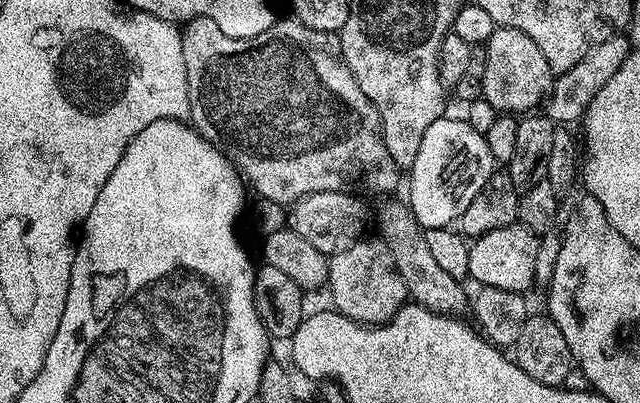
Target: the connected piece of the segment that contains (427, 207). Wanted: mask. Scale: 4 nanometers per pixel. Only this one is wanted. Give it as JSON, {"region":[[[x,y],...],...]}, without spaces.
{"region":[[[444,118],[433,122],[433,126],[425,130],[425,138],[421,138],[421,150],[417,150],[417,158],[409,170],[409,176],[411,176],[409,207],[420,228],[426,230],[454,225],[459,215],[465,210],[465,206],[469,206],[469,202],[477,198],[481,186],[485,186],[485,182],[489,180],[496,168],[497,161],[493,158],[493,154],[489,154],[489,146],[484,133],[473,130],[473,126],[469,126],[462,118],[456,118],[456,120]]]}

